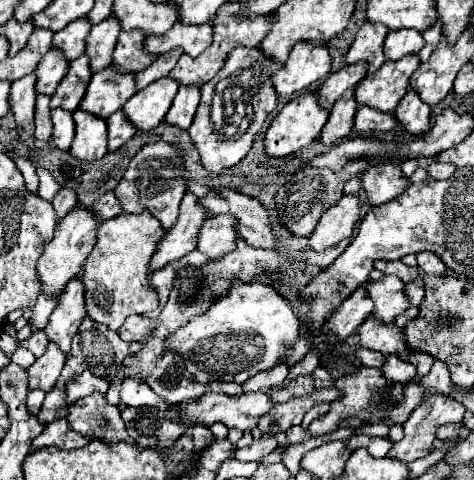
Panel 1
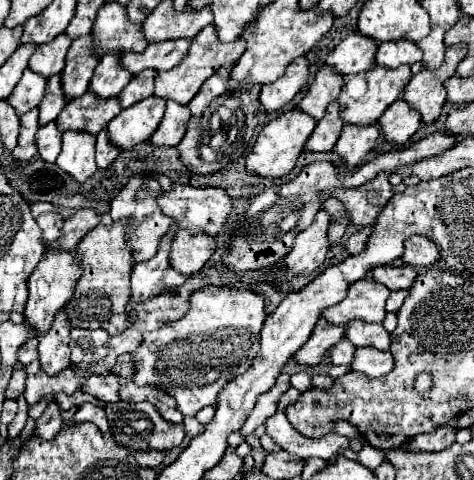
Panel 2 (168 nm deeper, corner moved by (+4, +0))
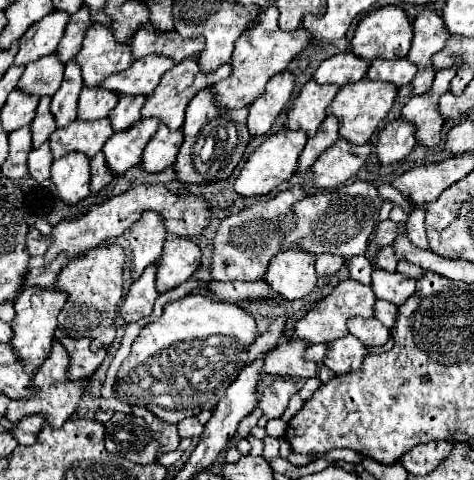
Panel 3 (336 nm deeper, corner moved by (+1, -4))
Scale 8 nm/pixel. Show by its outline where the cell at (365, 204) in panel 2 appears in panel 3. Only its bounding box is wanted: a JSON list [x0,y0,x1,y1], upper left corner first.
[283,181,383,259]

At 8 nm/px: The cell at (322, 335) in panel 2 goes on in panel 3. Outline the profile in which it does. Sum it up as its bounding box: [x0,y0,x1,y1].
[265,341,317,377]

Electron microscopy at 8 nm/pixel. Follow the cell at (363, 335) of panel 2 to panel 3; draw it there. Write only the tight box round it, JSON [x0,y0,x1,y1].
[349,317,389,347]

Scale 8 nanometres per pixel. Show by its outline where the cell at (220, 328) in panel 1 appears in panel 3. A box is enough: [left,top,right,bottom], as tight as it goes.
[115,293,257,423]

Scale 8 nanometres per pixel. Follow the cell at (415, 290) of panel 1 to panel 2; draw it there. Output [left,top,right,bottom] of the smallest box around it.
[386,291,408,313]

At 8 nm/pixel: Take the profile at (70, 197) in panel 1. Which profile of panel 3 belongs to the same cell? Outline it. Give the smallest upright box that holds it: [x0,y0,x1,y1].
[27,227,51,255]

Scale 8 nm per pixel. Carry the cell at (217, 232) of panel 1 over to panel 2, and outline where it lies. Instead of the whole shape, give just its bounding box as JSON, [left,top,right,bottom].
[170,229,216,275]

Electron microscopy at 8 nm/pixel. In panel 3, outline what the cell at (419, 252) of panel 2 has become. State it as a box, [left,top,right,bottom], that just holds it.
[407,209,429,249]

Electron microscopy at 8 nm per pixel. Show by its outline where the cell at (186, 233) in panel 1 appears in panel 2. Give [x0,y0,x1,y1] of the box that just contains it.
[130,225,187,303]

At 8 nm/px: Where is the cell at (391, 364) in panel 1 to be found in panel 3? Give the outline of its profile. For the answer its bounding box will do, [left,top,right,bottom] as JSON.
[325,335,369,375]

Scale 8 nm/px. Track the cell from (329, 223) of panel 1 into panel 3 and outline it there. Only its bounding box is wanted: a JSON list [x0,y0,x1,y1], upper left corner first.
[267,249,317,301]

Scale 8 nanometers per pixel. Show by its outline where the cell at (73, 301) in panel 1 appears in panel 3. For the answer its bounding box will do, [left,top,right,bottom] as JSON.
[23,339,87,429]

